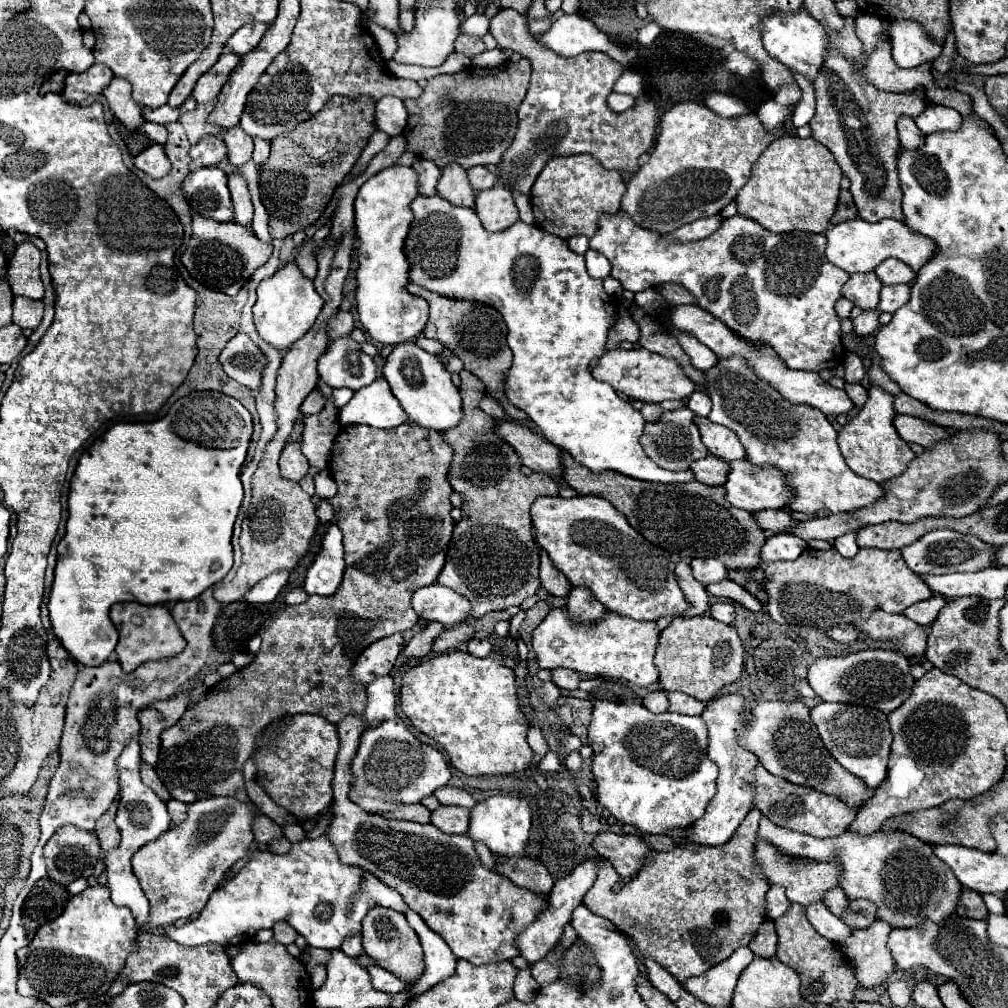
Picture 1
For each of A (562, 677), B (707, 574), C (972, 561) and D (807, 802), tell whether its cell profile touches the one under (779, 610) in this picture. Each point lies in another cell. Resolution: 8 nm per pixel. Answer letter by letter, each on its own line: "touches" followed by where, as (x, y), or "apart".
A: apart
B: apart
C: touches (907, 566)
D: apart

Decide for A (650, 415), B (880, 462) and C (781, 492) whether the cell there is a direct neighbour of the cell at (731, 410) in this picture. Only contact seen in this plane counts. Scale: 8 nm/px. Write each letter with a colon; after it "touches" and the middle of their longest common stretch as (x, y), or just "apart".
A: apart
B: touches (849, 466)
C: touches (781, 471)

